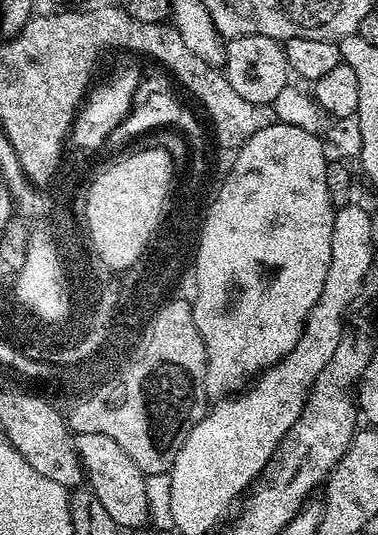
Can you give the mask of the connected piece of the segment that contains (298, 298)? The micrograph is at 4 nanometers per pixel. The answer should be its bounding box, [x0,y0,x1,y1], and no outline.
[195,123,335,399]

